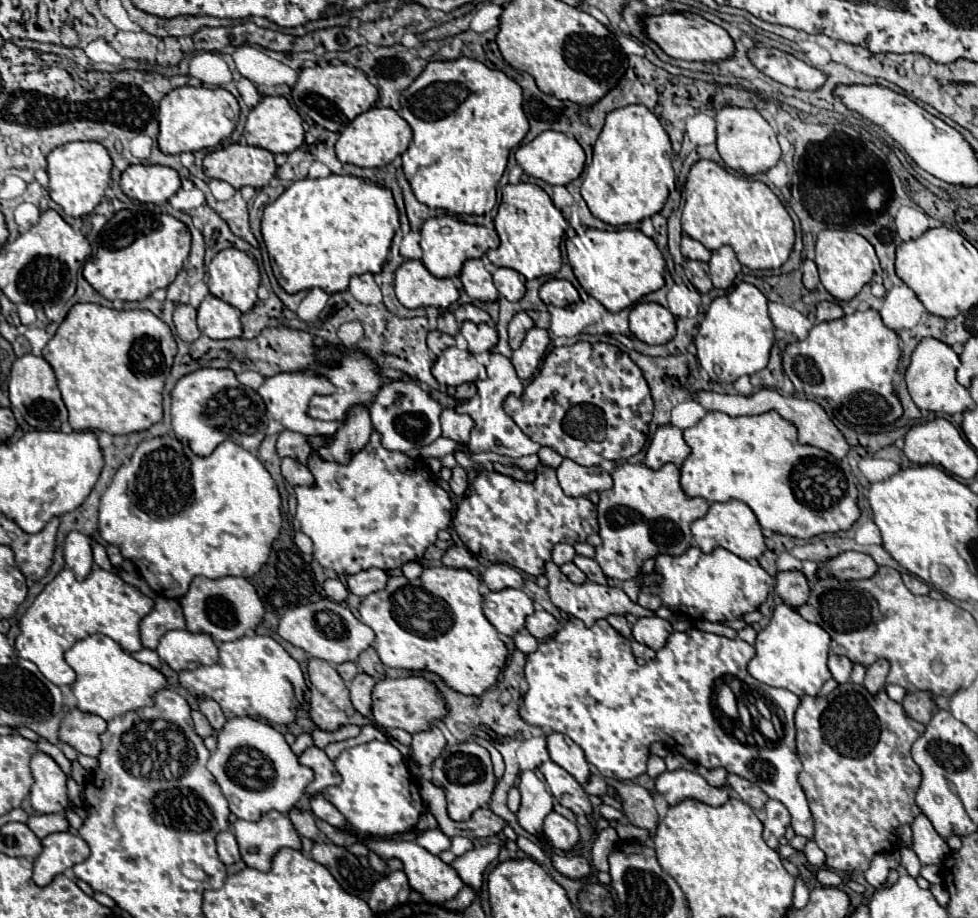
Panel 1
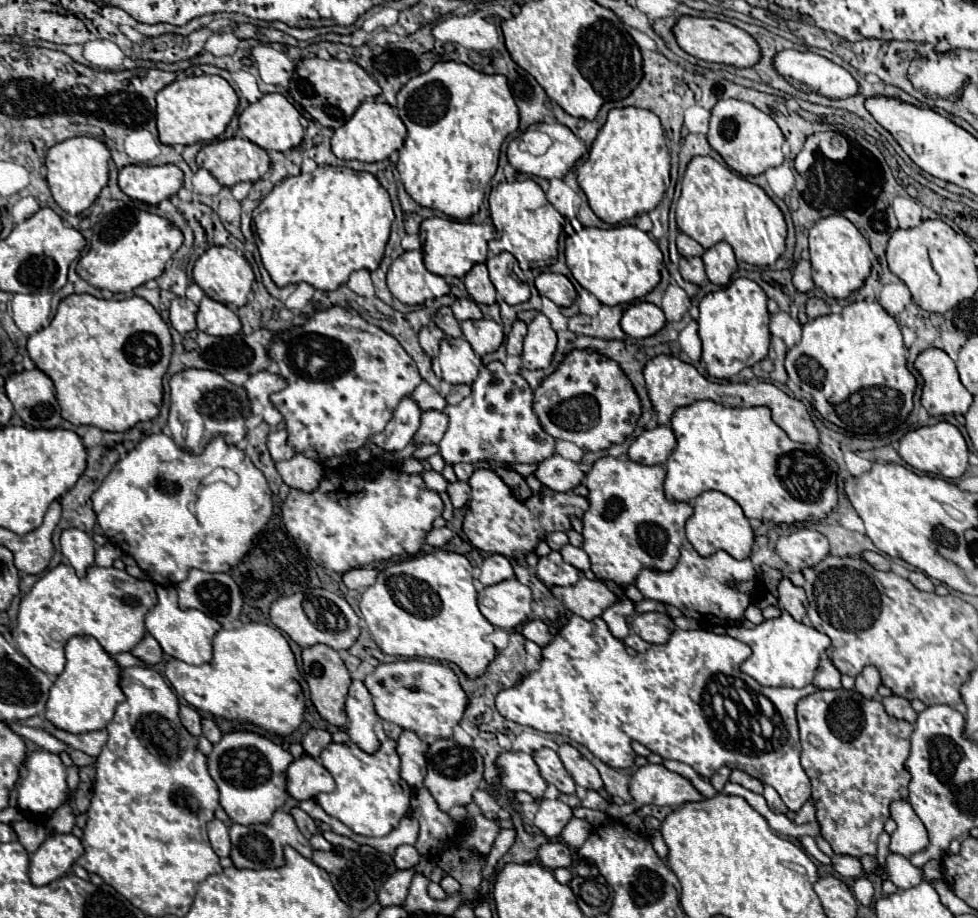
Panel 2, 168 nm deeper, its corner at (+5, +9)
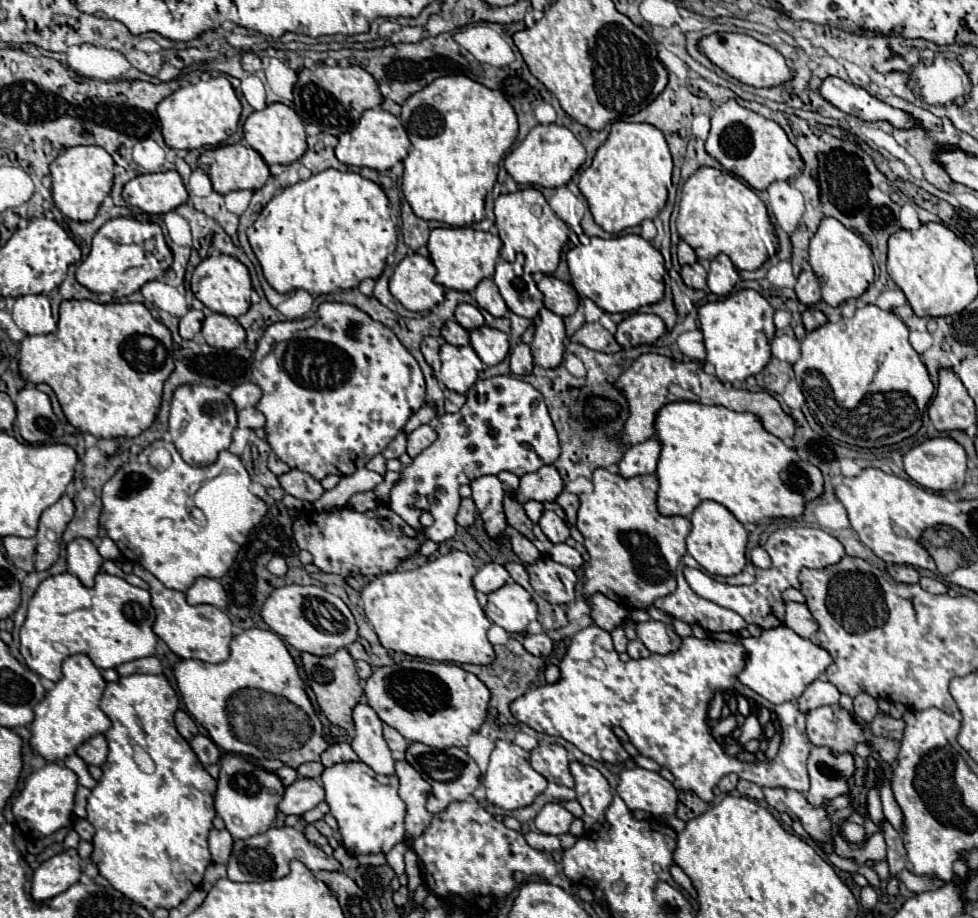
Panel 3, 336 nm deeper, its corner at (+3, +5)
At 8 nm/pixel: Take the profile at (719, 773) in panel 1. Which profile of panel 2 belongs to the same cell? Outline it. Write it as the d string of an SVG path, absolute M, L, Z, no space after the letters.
M722 766L718 772L714 772L714 774L710 776L710 784L712 784L716 790L722 790L724 784L728 782L728 776L730 776L730 770L728 770L726 766Z

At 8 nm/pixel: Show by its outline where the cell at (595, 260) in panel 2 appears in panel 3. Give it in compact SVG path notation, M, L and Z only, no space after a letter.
M628 234L628 236L616 236L616 238L608 238L608 240L590 238L590 244L580 244L576 248L572 248L566 254L566 260L568 260L572 286L576 288L576 292L580 296L590 298L604 312L610 312L610 314L614 314L614 312L634 312L642 306L660 302L664 296L664 274L666 274L664 258L642 236Z

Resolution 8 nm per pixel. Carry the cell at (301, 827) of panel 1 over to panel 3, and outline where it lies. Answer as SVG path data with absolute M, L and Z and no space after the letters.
M308 824L308 826L304 828L304 836L306 836L310 842L314 842L316 846L320 846L320 848L328 848L328 840L326 840L312 824Z

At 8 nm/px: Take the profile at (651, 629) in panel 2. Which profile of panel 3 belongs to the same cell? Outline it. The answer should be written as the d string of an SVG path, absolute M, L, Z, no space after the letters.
M658 620L638 622L636 624L636 634L644 642L644 646L654 654L668 654L672 650L666 626Z

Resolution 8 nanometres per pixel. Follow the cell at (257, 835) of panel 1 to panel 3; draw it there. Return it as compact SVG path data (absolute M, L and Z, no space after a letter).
M288 826L270 828L264 834L256 834L256 836L246 838L246 840L236 840L230 862L226 864L226 868L228 868L228 878L232 882L264 882L264 880L284 878L290 872L288 864L292 860L300 860L312 872L318 872L318 870L344 872L342 864L336 858L328 856L320 846L308 842L302 830L288 828Z

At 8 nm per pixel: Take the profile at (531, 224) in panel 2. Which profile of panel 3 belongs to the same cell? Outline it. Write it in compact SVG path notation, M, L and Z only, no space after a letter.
M524 188L514 194L498 196L498 200L494 204L494 214L496 214L496 228L498 228L500 240L504 244L500 250L500 256L504 260L514 262L516 254L522 252L526 256L524 272L552 274L556 270L556 266L560 262L560 252L568 240L570 228L552 212L546 198L536 188Z

